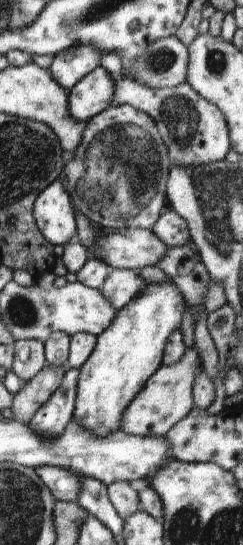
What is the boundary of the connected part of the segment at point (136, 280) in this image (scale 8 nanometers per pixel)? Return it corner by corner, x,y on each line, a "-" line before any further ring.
110,269
107,280
100,289
116,310
120,310
140,294
145,284
145,280
135,270

